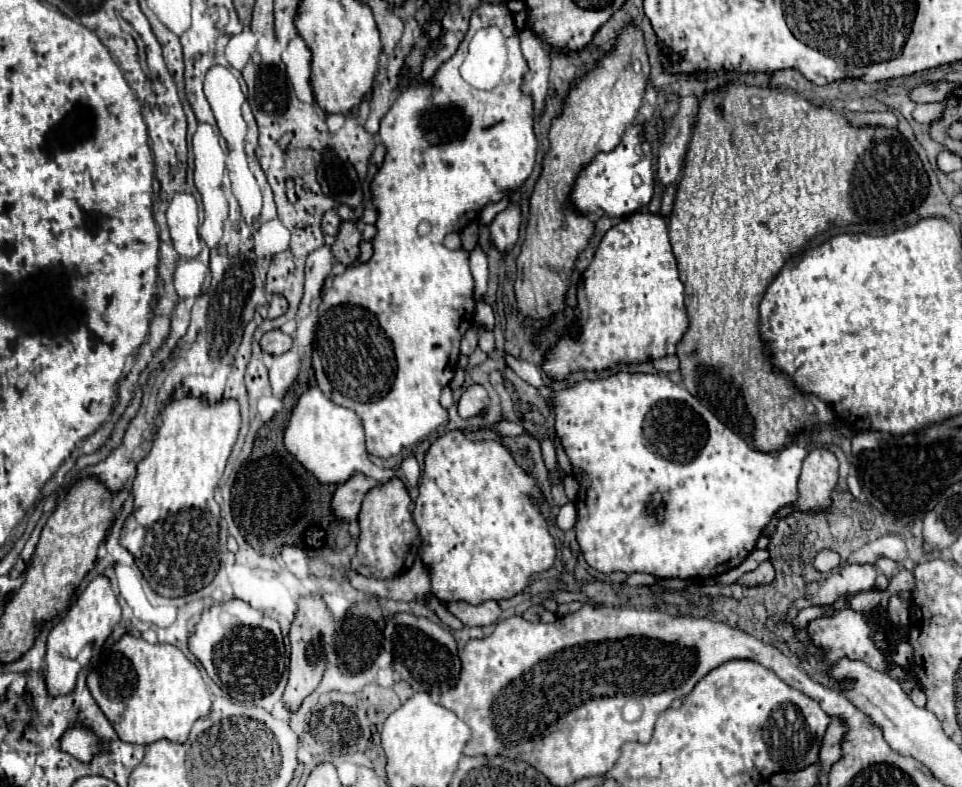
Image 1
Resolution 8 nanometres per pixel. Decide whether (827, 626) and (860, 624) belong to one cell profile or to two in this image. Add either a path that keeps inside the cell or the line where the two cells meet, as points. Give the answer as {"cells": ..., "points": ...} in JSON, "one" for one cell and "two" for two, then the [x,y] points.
{"cells":"one","points":[[843,622]]}

